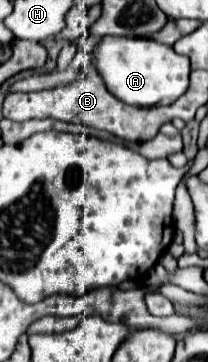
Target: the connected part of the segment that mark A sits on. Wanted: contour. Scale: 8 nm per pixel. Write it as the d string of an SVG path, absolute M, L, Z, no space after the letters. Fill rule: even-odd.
M101 37L93 49L93 65L115 97L137 107L173 103L185 93L191 73L189 57L175 53L169 45L145 37Z

